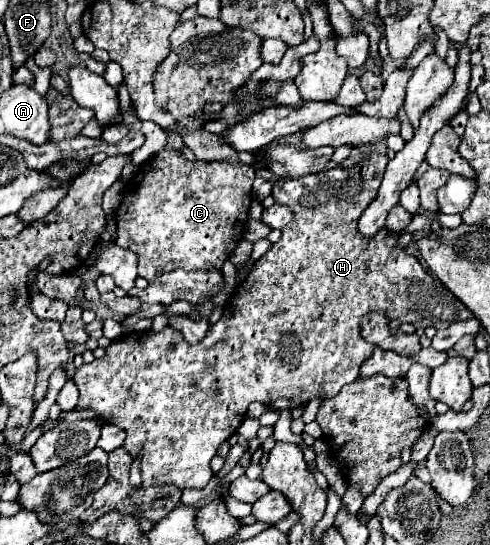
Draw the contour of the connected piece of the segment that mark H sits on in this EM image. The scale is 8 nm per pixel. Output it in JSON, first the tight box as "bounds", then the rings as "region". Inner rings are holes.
{"bounds":[73,153,471,489],"region":[[[367,153],[363,161],[359,161],[355,167],[333,167],[333,169],[325,169],[321,173],[315,173],[315,175],[303,175],[299,179],[277,179],[273,181],[273,191],[271,191],[271,197],[275,199],[275,203],[279,205],[287,205],[291,211],[293,211],[293,221],[287,223],[287,227],[281,229],[281,239],[277,243],[273,243],[269,247],[269,251],[259,257],[255,261],[255,265],[251,267],[249,275],[235,287],[235,293],[227,299],[229,305],[223,307],[223,315],[217,323],[213,323],[205,335],[205,339],[197,345],[189,345],[183,335],[179,331],[175,331],[173,327],[165,327],[161,333],[143,333],[143,335],[121,335],[117,337],[109,347],[105,347],[105,355],[101,359],[93,359],[91,363],[83,363],[75,375],[73,375],[73,383],[77,385],[79,389],[79,403],[75,407],[75,411],[95,411],[95,421],[99,423],[109,423],[109,425],[117,425],[121,427],[127,437],[125,437],[125,443],[123,447],[133,455],[133,457],[139,457],[141,459],[141,475],[143,475],[143,487],[155,487],[155,485],[175,485],[177,489],[203,489],[211,477],[213,477],[213,471],[209,467],[209,461],[211,457],[215,455],[217,447],[229,437],[235,433],[235,429],[239,427],[239,423],[243,421],[245,413],[247,413],[247,407],[249,403],[253,401],[261,401],[265,407],[269,409],[279,409],[279,411],[291,411],[291,409],[297,409],[297,407],[307,407],[307,403],[315,397],[321,397],[321,399],[331,399],[335,397],[343,385],[349,385],[353,383],[357,377],[359,377],[359,371],[361,371],[361,365],[371,357],[371,353],[377,349],[373,343],[367,343],[363,337],[361,337],[361,321],[365,315],[377,311],[377,313],[383,313],[389,321],[393,319],[399,319],[399,321],[405,321],[405,323],[413,323],[415,327],[435,327],[435,329],[445,329],[449,327],[451,323],[455,321],[465,321],[465,319],[471,319],[471,311],[467,311],[467,307],[455,297],[451,295],[439,281],[435,281],[423,267],[421,263],[417,261],[417,257],[409,255],[403,247],[397,245],[397,233],[393,233],[391,229],[383,227],[381,231],[375,233],[375,237],[367,239],[359,233],[357,229],[357,223],[359,223],[359,217],[363,215],[363,211],[371,205],[371,201],[375,199],[377,195],[377,189],[381,185],[381,179],[383,179],[383,171],[385,171],[385,165],[387,165],[387,157],[381,155],[381,153]]]}

